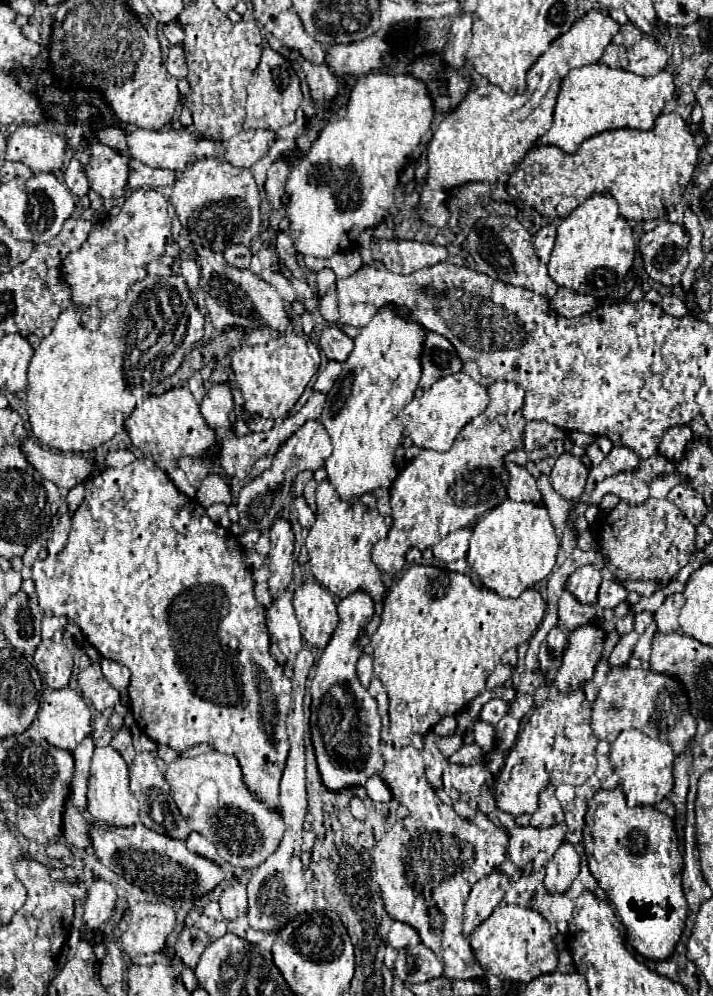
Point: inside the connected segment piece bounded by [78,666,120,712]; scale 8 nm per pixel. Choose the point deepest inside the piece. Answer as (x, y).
(94, 687)

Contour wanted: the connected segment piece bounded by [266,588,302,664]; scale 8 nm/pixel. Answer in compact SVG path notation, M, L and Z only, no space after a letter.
M284 588L284 592L278 592L272 606L266 610L266 628L270 640L280 648L288 664L292 664L302 636L292 612L292 592L288 588Z

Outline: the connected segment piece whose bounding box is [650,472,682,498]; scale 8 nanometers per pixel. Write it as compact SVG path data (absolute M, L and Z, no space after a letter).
M678 472L668 474L668 476L658 476L658 478L654 480L654 488L650 488L650 492L654 492L654 494L650 494L650 496L652 496L652 498L666 498L666 492L668 492L670 488L674 488L680 480L682 480L682 478L680 478Z

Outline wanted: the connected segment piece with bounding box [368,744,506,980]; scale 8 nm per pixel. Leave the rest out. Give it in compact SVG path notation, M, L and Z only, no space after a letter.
M382 744L380 752L384 766L378 776L392 790L394 798L408 808L408 816L398 818L368 850L384 910L392 920L408 924L420 942L436 952L436 958L444 964L446 978L468 980L480 976L482 968L472 958L468 938L460 932L462 906L470 884L494 872L506 860L506 832L482 812L466 820L456 816L452 806L444 804L428 784L424 760L414 746L394 748Z

